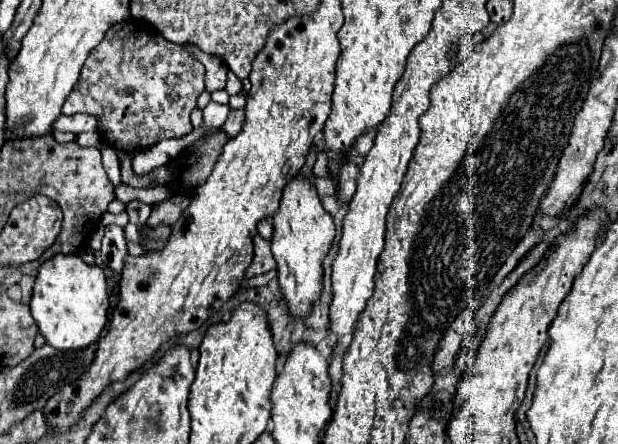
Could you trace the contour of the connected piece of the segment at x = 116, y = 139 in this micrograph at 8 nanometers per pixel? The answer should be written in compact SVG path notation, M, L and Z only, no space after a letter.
M129 18L117 26L111 26L101 44L89 52L89 58L81 68L77 86L63 104L63 114L67 116L77 112L97 114L101 118L101 132L105 132L101 134L103 140L119 152L127 150L135 154L151 148L161 140L181 138L189 134L193 130L189 116L193 106L197 106L197 98L203 90L205 90L205 68L185 50L185 46L161 38L161 34L153 30L153 26L149 26L147 22Z

